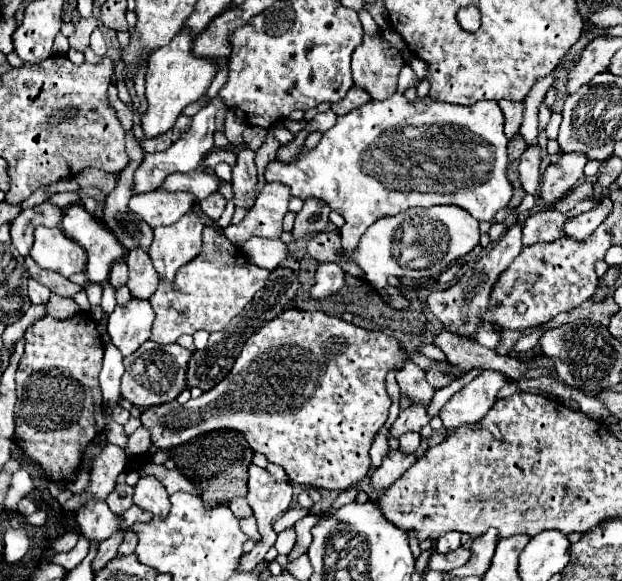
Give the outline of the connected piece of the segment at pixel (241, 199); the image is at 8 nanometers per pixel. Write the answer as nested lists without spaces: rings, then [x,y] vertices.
[[[249,147],[239,149],[237,163],[233,165],[233,193],[235,193],[235,213],[231,223],[237,223],[245,217],[245,213],[251,209],[251,197],[253,187],[257,183],[257,167],[255,167],[255,151]]]

